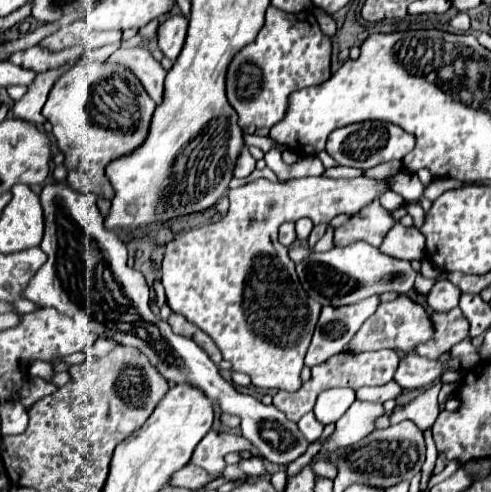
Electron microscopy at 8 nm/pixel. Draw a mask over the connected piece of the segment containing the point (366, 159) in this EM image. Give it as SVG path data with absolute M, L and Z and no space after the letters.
M363 121L363 123L353 123L343 129L337 129L329 135L325 151L345 167L357 167L357 169L371 169L379 163L393 161L393 159L403 159L411 149L415 147L413 135L405 133L401 127L393 123L383 123L383 121Z

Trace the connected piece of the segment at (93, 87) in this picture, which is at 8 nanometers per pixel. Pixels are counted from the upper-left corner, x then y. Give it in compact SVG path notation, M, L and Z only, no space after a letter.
M79 59L67 69L51 87L41 115L53 125L51 135L65 155L69 187L77 193L93 193L111 201L113 187L105 177L105 167L143 145L155 107L141 81L129 69L113 69L105 61L89 59Z

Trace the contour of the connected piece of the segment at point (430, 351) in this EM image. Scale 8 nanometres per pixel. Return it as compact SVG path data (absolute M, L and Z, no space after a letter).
M455 307L449 313L429 311L429 321L435 329L433 337L415 347L415 353L427 359L439 359L451 351L451 347L465 337L469 337L469 321L461 315L461 309Z

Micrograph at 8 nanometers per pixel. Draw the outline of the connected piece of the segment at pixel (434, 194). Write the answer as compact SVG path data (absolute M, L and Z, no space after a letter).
M433 179L433 183L425 189L425 197L427 199L431 199L431 201L435 201L439 195L443 195L445 191L449 191L449 189L457 189L457 187L461 187L463 183L461 181L457 181L457 179L453 179L453 183L451 183L451 179Z

